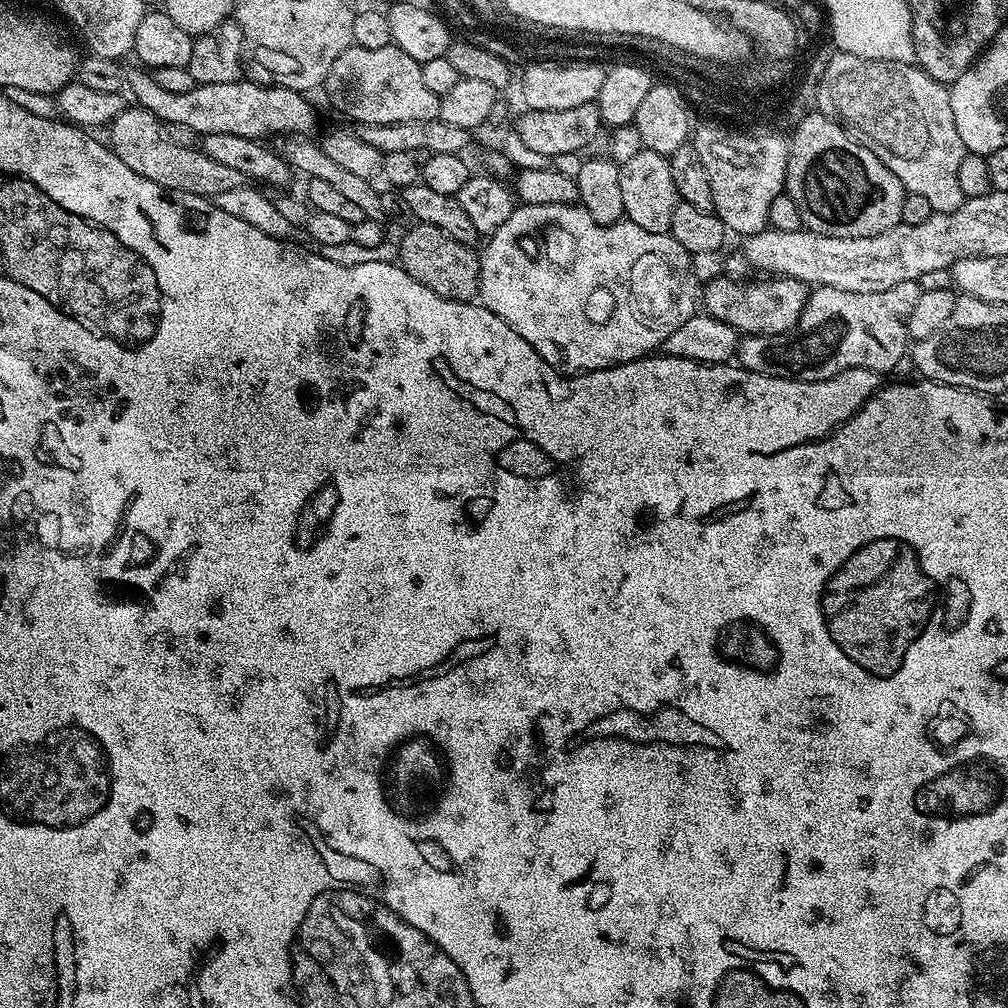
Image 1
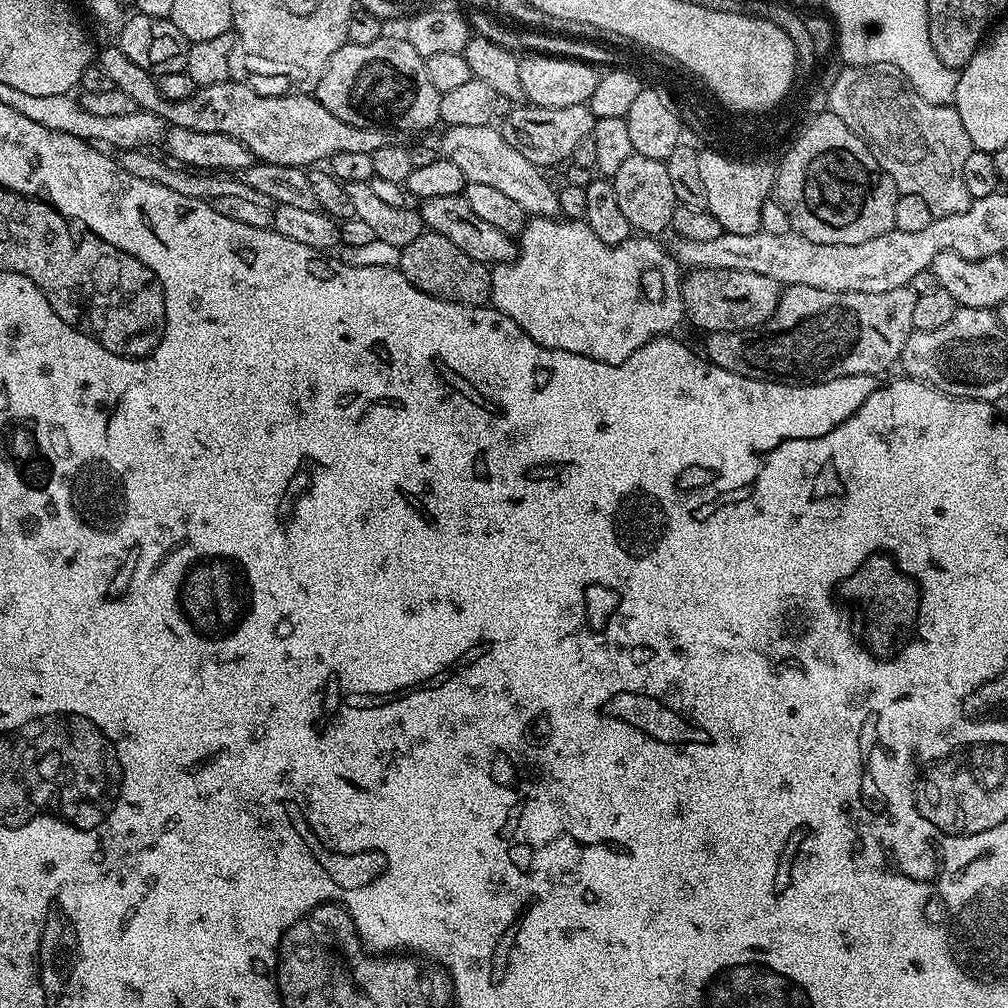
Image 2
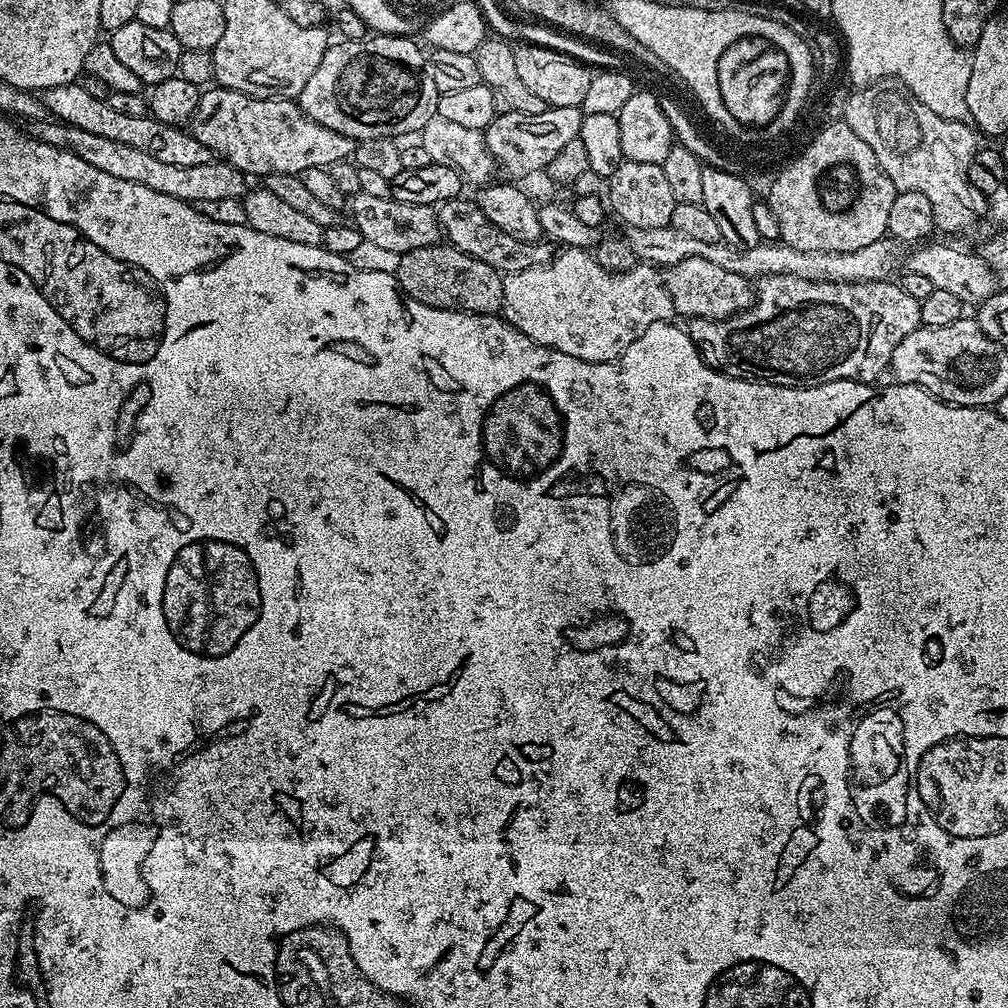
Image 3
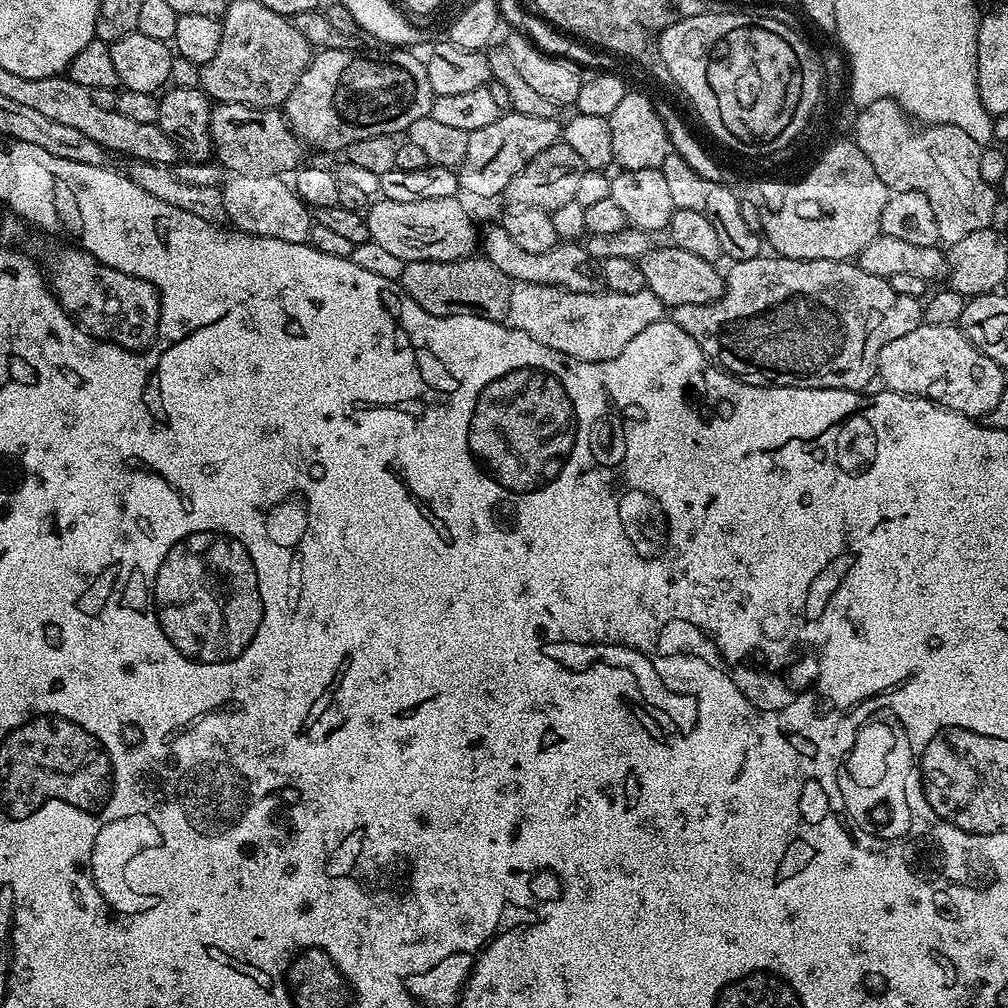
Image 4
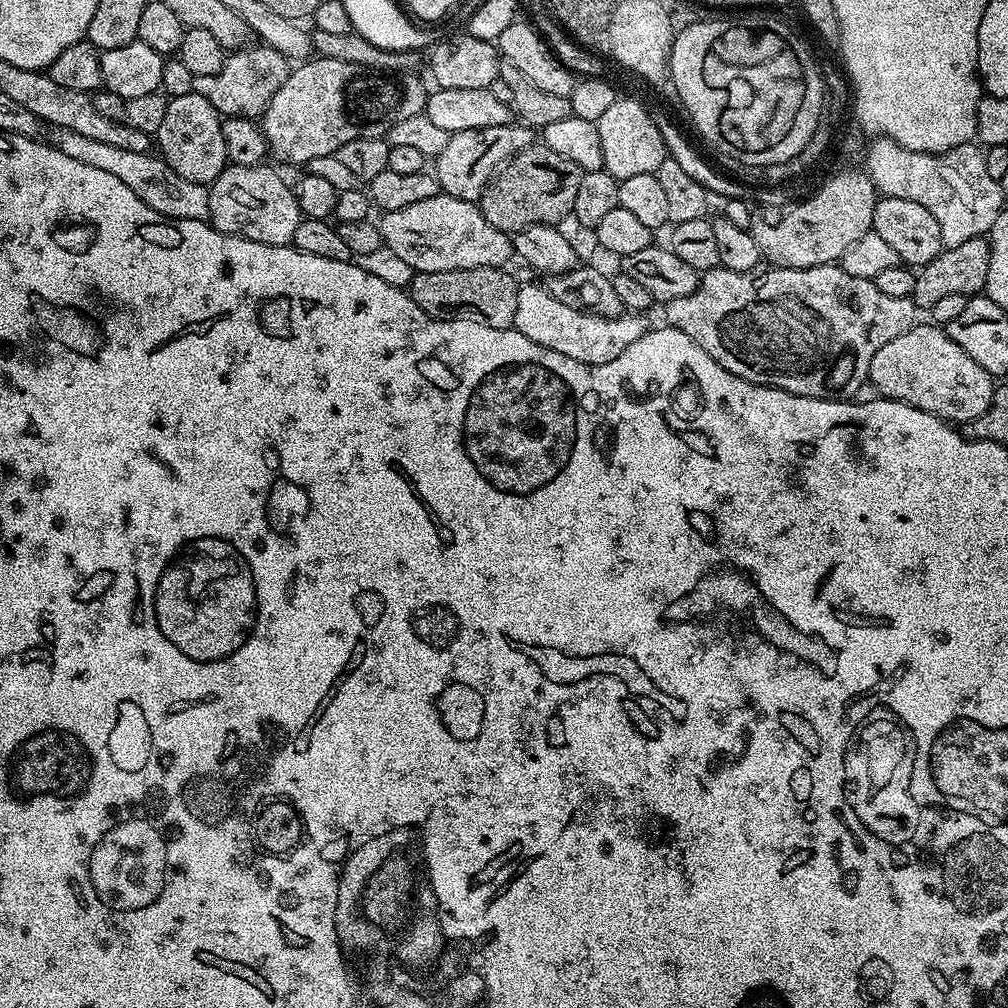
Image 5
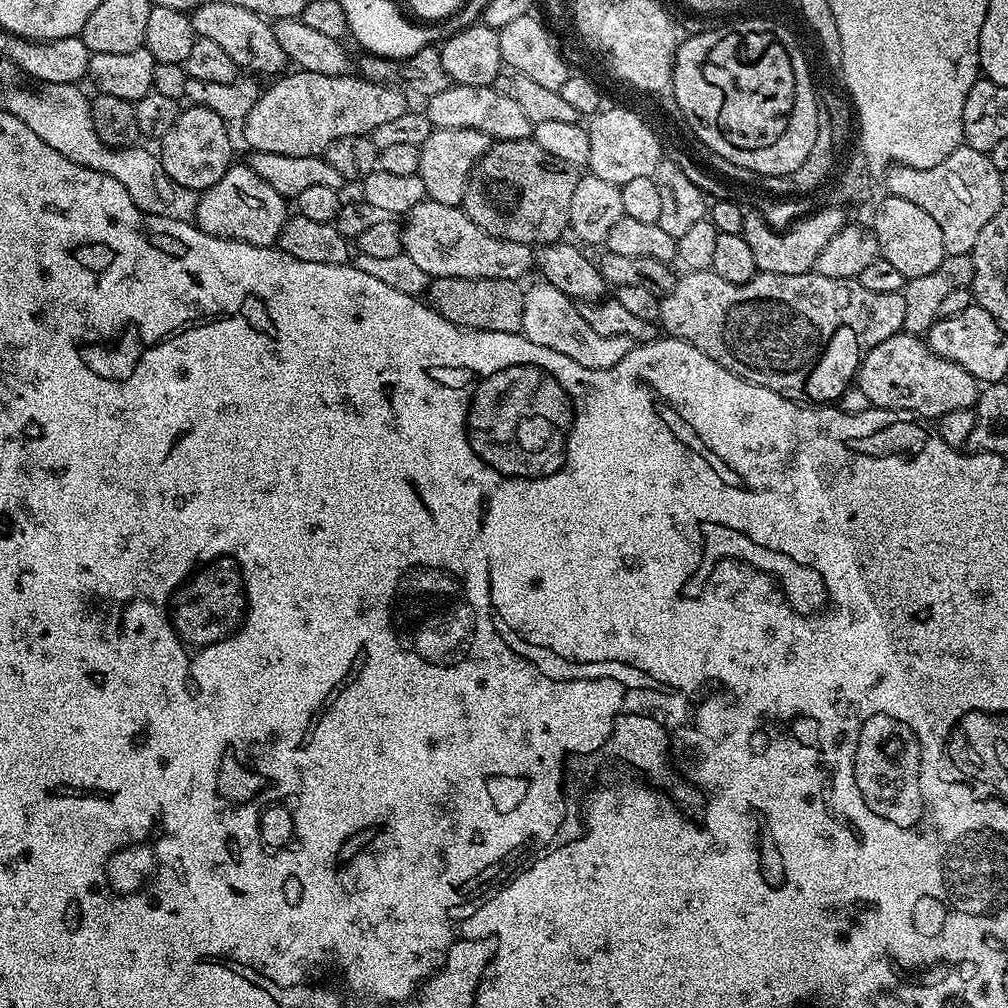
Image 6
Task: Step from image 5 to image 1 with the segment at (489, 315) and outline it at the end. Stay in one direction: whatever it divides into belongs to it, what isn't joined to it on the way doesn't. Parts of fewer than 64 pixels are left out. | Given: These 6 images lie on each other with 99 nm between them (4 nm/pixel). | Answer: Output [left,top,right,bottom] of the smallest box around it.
[398,224,480,302]

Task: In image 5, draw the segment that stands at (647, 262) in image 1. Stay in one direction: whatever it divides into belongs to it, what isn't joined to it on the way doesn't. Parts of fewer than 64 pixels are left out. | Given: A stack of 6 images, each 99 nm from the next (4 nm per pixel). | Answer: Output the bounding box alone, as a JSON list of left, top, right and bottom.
[514,284,650,364]

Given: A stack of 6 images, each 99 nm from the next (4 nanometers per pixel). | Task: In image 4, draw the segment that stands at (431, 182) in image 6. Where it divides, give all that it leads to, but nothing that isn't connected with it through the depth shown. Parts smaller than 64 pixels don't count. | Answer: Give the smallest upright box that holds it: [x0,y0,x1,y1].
[458,111,562,200]

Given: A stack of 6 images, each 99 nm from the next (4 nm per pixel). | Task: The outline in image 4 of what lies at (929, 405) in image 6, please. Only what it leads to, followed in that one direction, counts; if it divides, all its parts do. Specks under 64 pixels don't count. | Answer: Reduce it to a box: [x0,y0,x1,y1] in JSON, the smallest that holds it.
[876,322,1006,418]

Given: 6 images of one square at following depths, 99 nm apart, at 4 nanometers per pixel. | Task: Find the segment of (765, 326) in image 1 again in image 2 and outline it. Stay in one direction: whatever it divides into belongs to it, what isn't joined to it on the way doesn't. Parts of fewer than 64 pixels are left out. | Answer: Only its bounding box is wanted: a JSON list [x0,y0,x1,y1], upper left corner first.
[680,268,782,334]

